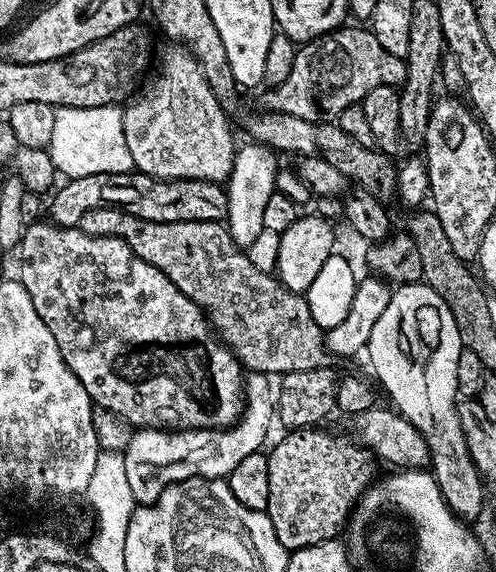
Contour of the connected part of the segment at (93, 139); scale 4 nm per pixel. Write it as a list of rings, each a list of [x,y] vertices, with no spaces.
[[[118,105],[97,108],[73,108],[65,106],[55,111],[53,140],[49,153],[56,171],[64,179],[93,176],[97,172],[132,172],[133,158],[125,144],[122,128],[123,111]]]

